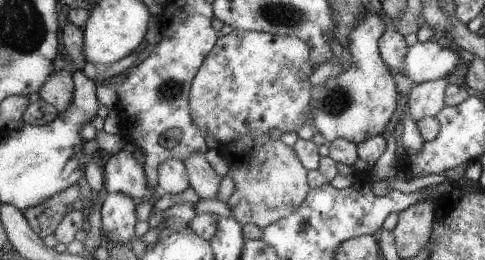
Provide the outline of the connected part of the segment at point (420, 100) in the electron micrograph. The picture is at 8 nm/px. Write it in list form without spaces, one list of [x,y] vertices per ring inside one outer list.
[[[447,76],[441,80],[417,83],[411,88],[407,100],[409,118],[417,122],[420,118],[435,116],[443,104],[443,92],[447,86]]]

